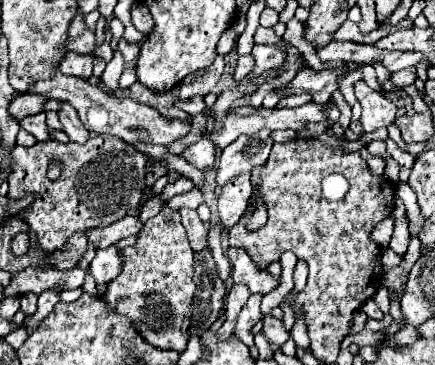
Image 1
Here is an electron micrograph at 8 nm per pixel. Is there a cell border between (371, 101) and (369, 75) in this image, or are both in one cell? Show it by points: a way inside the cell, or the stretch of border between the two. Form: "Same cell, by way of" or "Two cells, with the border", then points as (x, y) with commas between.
Two cells, with the border (362, 79), (373, 90), (383, 93)

